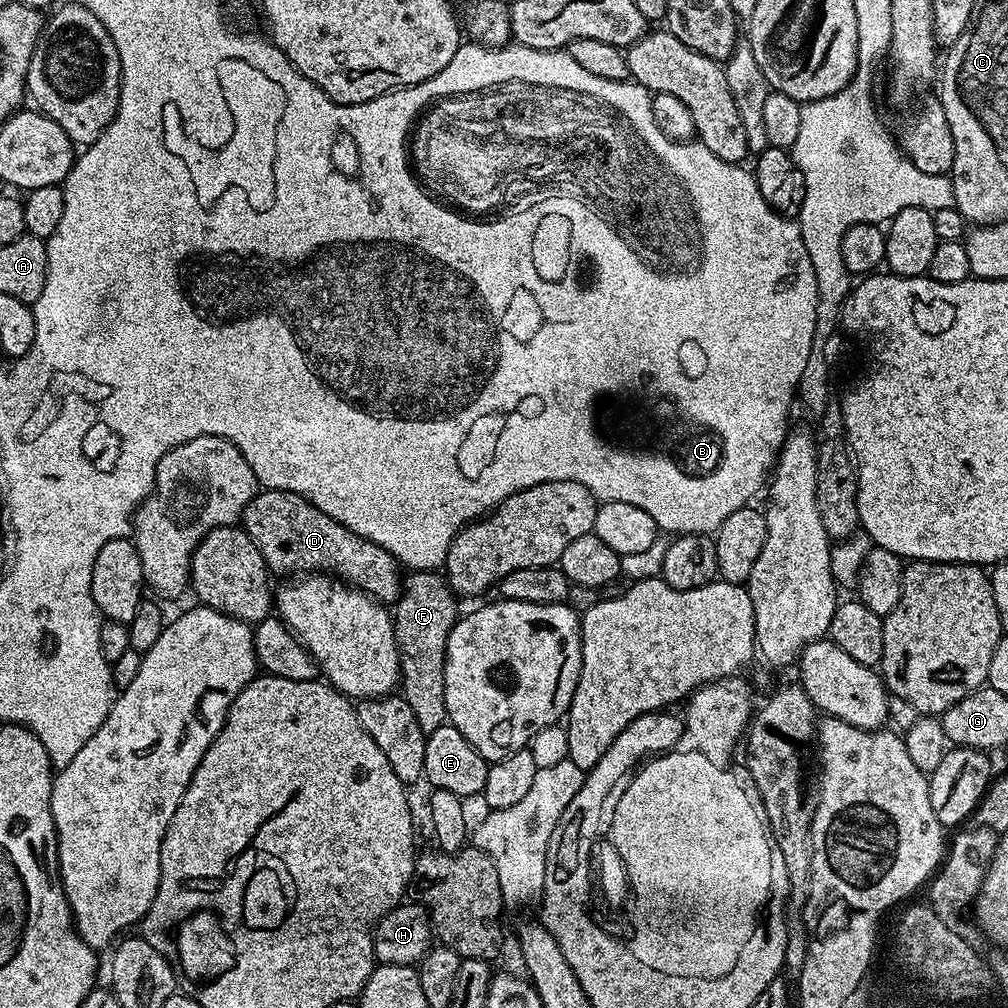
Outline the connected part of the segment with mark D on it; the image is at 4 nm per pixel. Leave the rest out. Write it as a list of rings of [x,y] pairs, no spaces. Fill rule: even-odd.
[[[273,488],[257,491],[256,497],[248,503],[244,511],[242,527],[254,542],[254,546],[258,546],[269,573],[276,575],[277,572],[278,575],[284,576],[280,578],[292,578],[297,574],[320,574],[327,570],[343,583],[360,589],[361,592],[365,592],[373,600],[378,600],[385,606],[395,605],[400,599],[402,568],[398,561],[386,550],[382,550],[382,546],[369,540],[363,540],[346,526],[334,522],[334,518],[322,514],[318,506],[314,506],[298,494]]]

